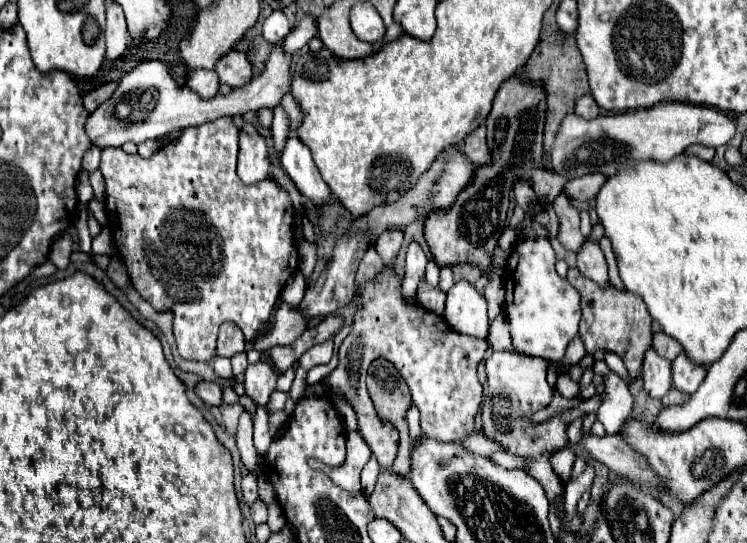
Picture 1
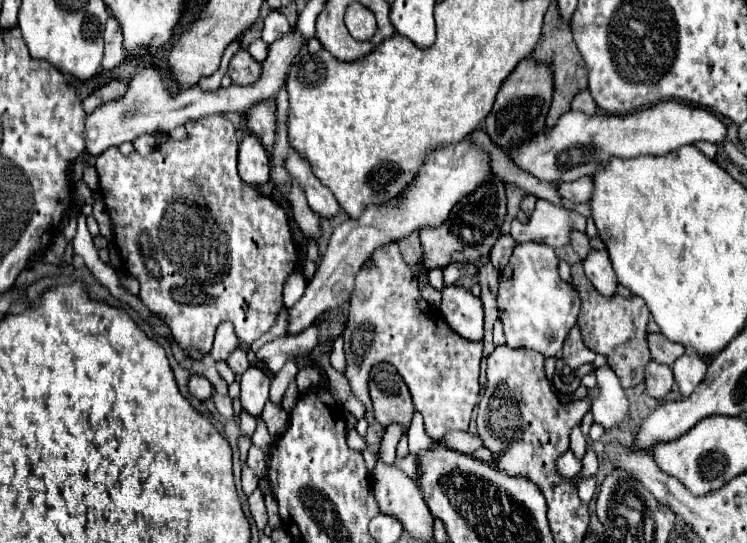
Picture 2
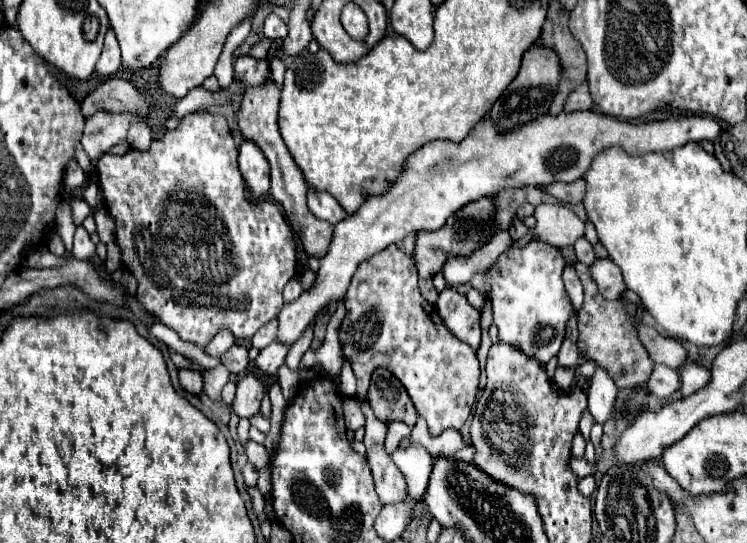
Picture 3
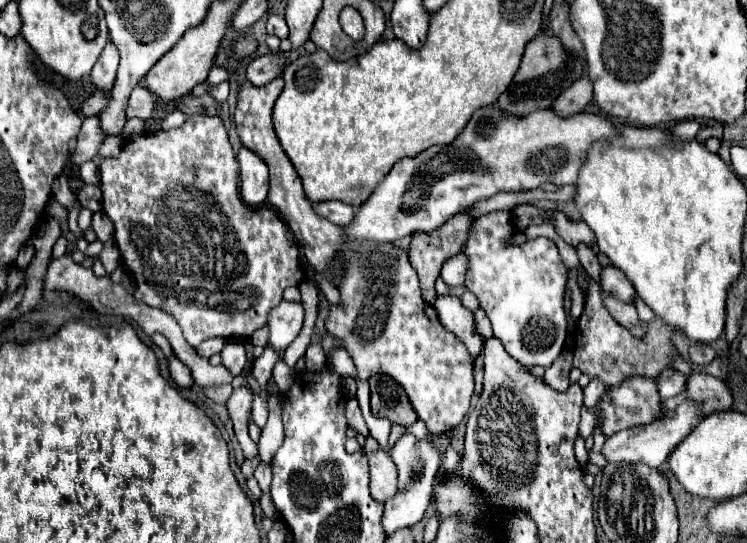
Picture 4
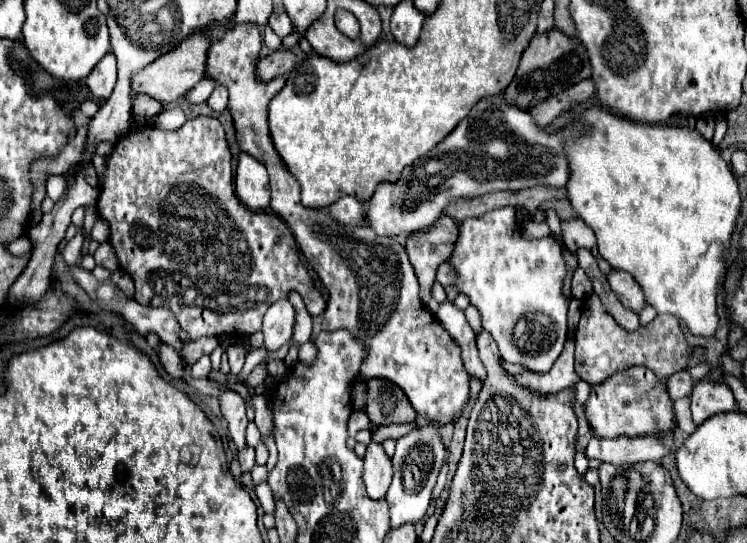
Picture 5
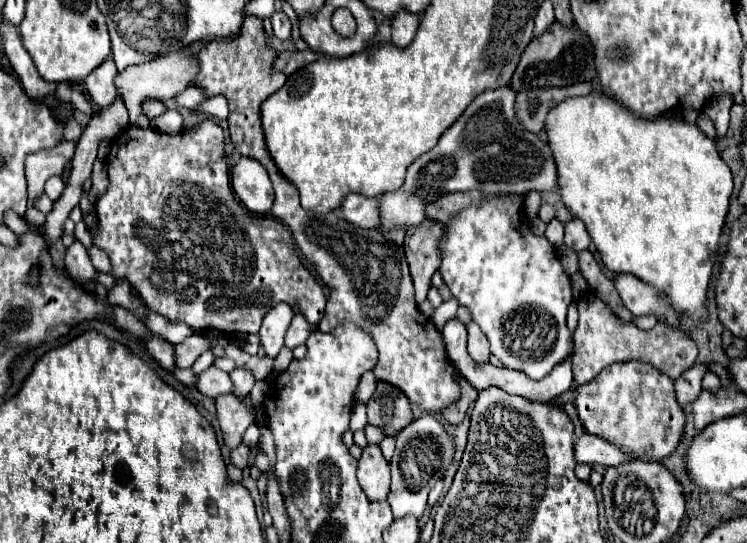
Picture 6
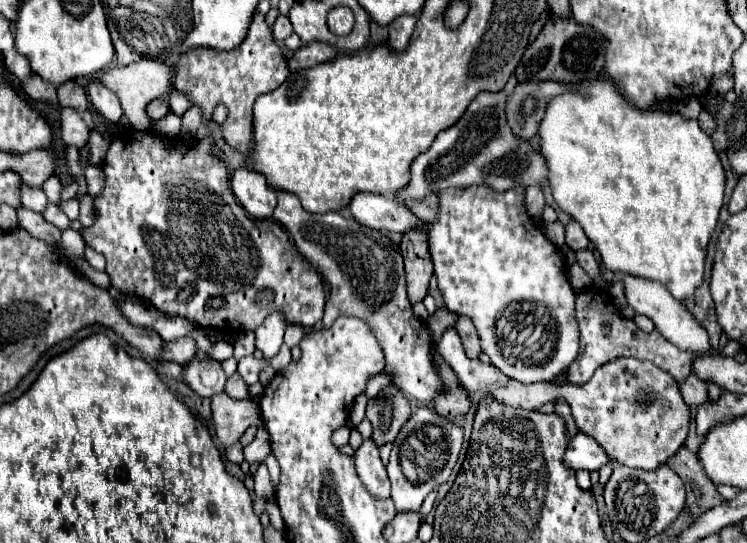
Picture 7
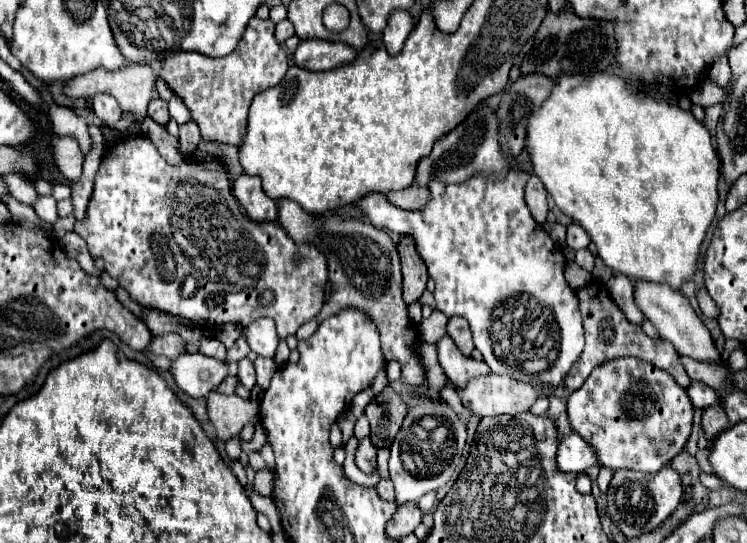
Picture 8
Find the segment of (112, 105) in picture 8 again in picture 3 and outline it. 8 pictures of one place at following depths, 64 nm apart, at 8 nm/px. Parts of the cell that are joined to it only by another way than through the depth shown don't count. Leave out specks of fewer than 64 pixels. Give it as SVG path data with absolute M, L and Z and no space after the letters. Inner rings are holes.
M108 26L104 50L102 50L102 56L100 56L98 64L96 64L96 72L98 72L100 76L108 76L108 74L114 74L120 66L122 66L120 44L116 44L116 34L114 34L112 28Z

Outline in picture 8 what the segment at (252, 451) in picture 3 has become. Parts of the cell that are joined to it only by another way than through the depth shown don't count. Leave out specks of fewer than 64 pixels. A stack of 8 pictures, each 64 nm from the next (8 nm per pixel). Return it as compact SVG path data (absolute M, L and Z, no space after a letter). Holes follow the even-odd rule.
M220 392L208 394L208 418L222 442L238 436L246 424L258 422L258 402L240 396L226 396Z

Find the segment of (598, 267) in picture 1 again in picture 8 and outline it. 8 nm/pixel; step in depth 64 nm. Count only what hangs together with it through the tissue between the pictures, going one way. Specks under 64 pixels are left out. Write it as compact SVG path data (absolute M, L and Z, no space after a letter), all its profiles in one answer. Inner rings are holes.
M636 280L634 282L634 300L636 300L636 306L644 312L644 316L656 326L660 336L664 340L672 342L672 346L682 356L690 356L694 360L710 360L710 362L718 362L720 360L720 352L716 350L708 328L702 324L698 314L692 310L692 306L684 298L684 294L672 290L668 284Z

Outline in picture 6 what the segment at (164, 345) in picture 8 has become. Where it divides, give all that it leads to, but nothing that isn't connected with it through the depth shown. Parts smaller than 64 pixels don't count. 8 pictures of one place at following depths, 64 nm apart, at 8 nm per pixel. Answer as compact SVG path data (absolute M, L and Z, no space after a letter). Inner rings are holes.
M192 334L190 338L186 338L182 344L176 346L176 366L178 368L192 368L192 364L196 362L196 358L210 350L212 340L200 334Z

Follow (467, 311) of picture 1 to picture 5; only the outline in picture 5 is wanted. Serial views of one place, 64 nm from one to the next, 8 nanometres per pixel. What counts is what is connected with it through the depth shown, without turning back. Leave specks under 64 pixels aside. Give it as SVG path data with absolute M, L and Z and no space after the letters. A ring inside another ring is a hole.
M446 300L446 302L440 304L436 318L442 322L442 326L448 330L448 334L460 344L464 366L466 366L468 374L484 380L486 378L486 370L484 370L484 366L482 366L480 358L478 358L476 336L474 336L474 330L470 328L470 324L466 320L464 310L456 308L454 302Z

